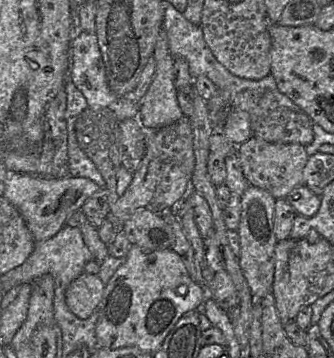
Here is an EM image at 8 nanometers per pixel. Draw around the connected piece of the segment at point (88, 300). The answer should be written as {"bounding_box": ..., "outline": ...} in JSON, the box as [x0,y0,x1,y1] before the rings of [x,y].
{"bounding_box":[66,273,104,319],"outline":[[[82,273],[67,287],[66,305],[79,319],[87,319],[98,309],[104,288],[97,274]]]}

